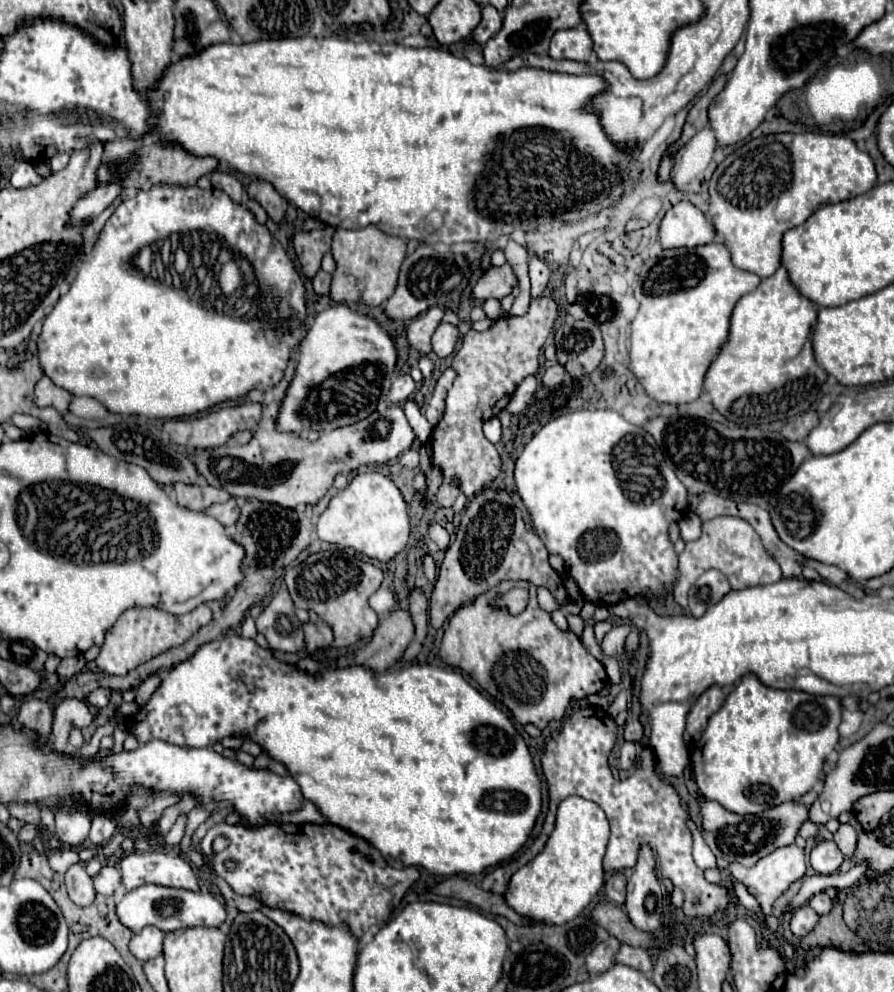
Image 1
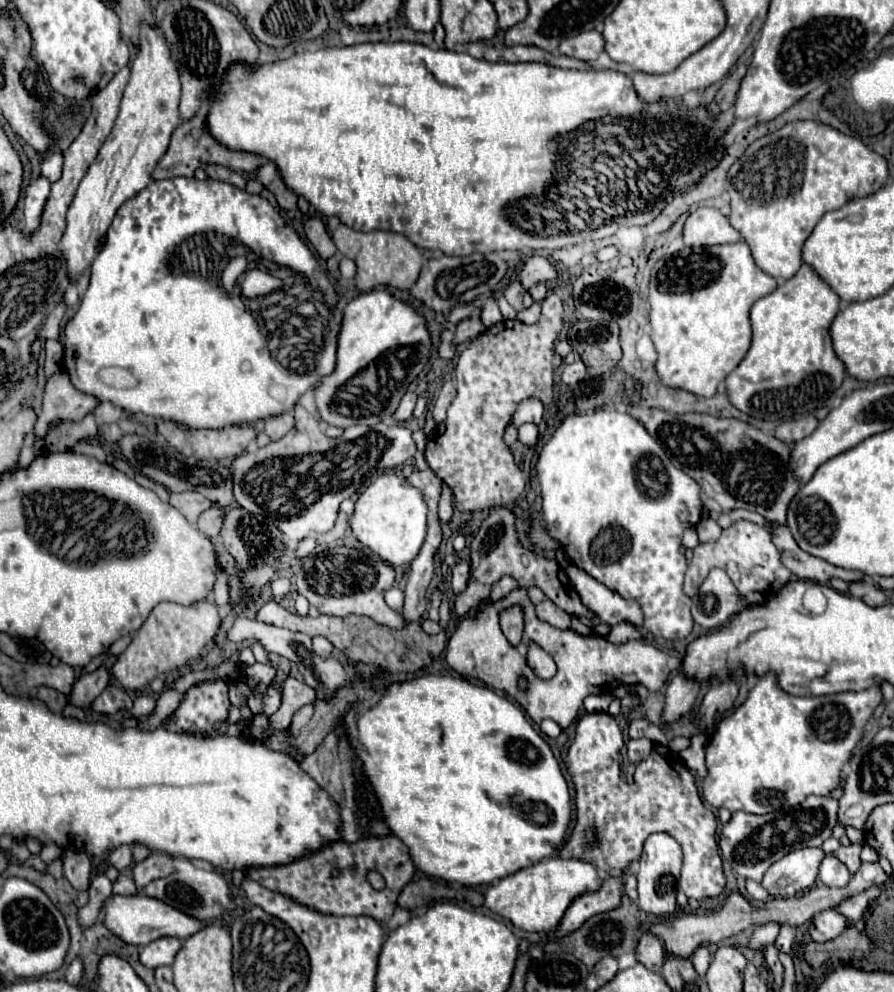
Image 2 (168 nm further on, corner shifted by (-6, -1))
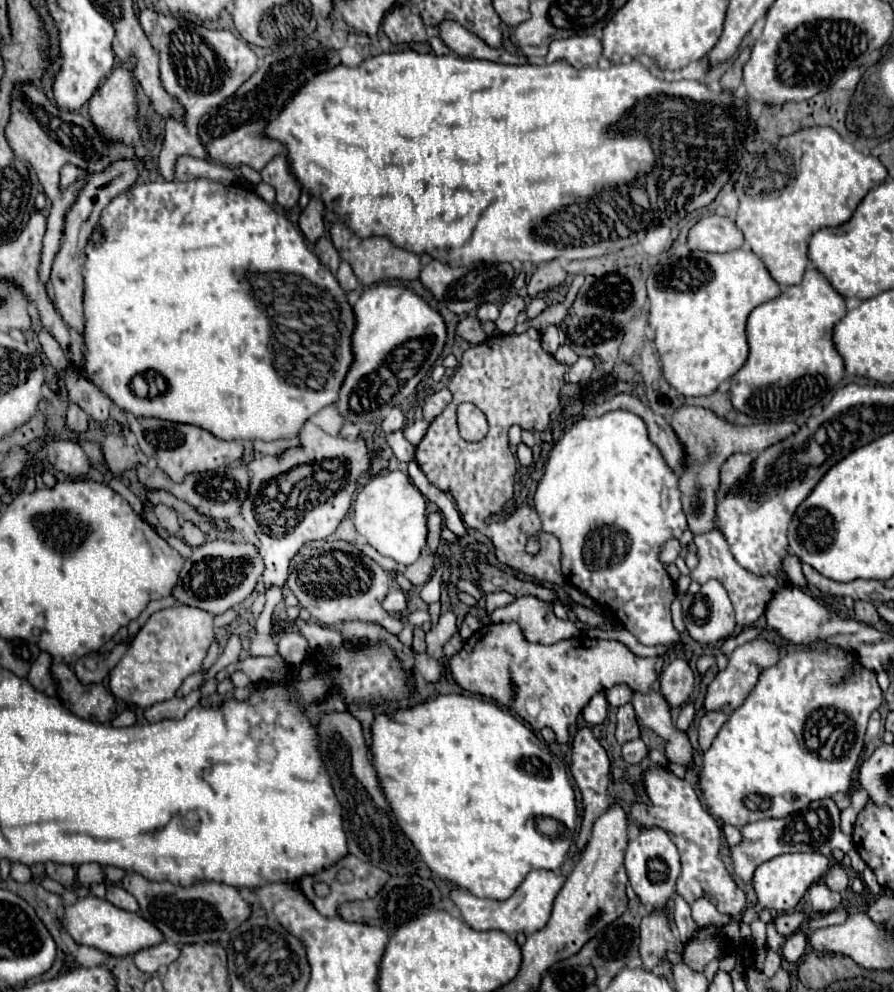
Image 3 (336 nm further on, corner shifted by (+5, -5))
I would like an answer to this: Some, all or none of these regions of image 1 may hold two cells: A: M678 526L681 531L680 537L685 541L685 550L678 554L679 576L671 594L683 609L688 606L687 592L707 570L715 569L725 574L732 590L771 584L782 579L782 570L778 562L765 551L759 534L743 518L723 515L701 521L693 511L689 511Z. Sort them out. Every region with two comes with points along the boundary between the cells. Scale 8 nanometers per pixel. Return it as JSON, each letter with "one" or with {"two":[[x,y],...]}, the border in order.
{"A":{"two":[[702,521],[700,536],[685,543]]}}

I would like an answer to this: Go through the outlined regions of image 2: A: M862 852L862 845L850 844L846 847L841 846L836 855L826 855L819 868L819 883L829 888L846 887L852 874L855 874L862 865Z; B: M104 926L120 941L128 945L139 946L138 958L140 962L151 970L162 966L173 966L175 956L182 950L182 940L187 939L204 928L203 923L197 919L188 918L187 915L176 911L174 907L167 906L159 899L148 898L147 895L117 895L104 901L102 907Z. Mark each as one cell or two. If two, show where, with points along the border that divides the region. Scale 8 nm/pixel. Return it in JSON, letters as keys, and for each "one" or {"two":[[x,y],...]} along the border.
{"A":{"two":[[835,855],[843,865],[851,874]]},"B":{"two":[[181,940],[172,936],[163,936],[139,947]]}}

